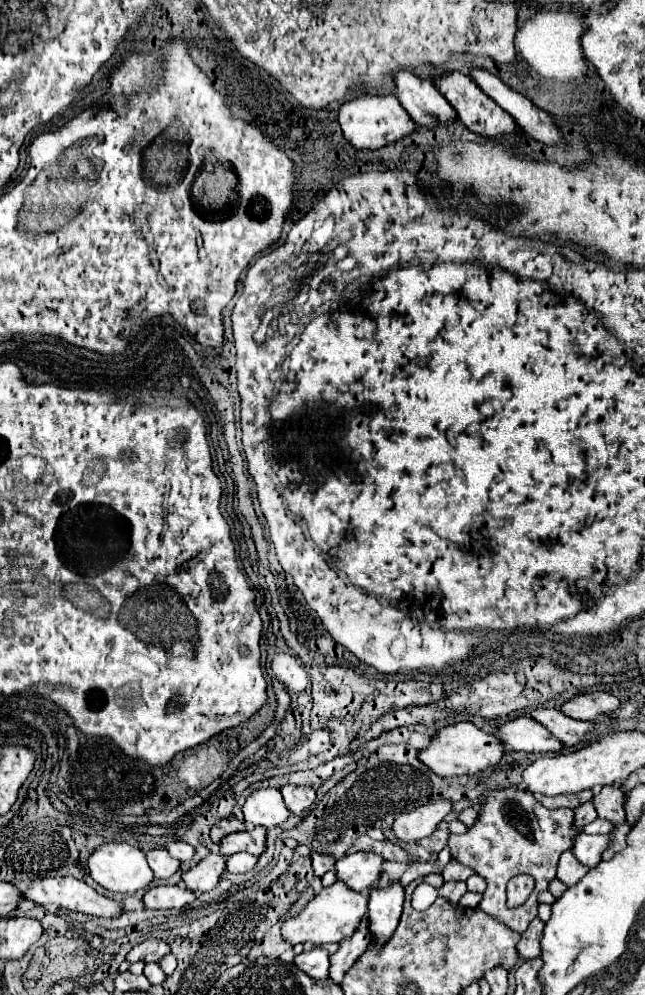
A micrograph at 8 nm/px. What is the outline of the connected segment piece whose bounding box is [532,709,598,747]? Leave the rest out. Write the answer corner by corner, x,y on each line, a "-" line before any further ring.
536,709
532,713
532,717
538,723
542,723
546,729
550,729
552,735
558,737
568,747
580,745
582,741
586,741
588,733
592,733
598,727
596,723
570,719
562,711
556,711
556,709

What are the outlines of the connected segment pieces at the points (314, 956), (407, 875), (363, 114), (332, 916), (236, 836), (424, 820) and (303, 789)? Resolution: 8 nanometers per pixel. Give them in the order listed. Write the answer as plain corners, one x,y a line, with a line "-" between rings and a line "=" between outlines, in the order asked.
320,947
296,955
294,963
300,971
304,971
312,979
326,979
330,973
330,953
=
413,863
407,867
407,870
400,878
400,883
406,887
418,877
423,877
430,873
440,873
440,868
435,863
=
362,95
358,99
352,99
340,107
338,123
344,131
346,141
358,151
376,151
384,145
396,143
402,137
412,135
418,129
418,125
410,119
406,109
402,109
400,101
394,95
=
336,881
330,887
324,887
294,919
288,919
282,925
282,935
290,945
296,943
312,943
312,945
326,945
326,943
342,943
348,939
360,925
362,917
366,915
368,897
364,893
352,891
342,881
=
254,827
250,831
232,833
232,835
224,837
220,843
220,853
224,857
230,857
240,851
260,857
264,853
264,849
266,849
266,827
=
436,801
416,807
394,821
394,835
400,841
420,841
436,831
436,825
452,811
450,801
=
286,785
280,789
280,793
286,801
286,807
294,815
306,813
312,807
312,803
316,801
316,791
308,785

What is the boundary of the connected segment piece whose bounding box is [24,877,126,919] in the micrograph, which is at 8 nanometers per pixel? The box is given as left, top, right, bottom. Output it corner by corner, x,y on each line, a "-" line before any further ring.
50,877
34,881
24,891
24,897
52,909
68,909
104,919
116,919
126,911
122,901
108,899
88,883
72,877

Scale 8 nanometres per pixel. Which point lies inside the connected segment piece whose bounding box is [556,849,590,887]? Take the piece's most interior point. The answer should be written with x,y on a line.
570,870

